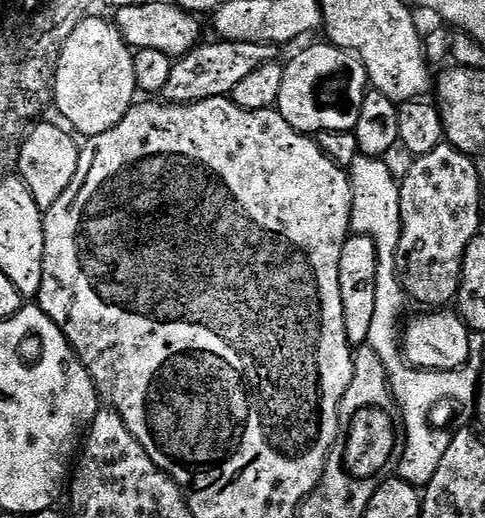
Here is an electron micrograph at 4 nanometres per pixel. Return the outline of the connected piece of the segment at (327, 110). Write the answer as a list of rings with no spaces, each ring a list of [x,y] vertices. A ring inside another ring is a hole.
[[[327,42],[316,44],[313,48],[298,53],[292,61],[287,61],[282,86],[278,90],[278,98],[274,107],[280,113],[280,117],[296,132],[305,134],[351,133],[356,127],[358,104],[355,99],[352,101],[348,97],[348,87],[351,86],[356,72],[358,76],[357,65],[349,53],[342,51],[341,48],[335,48]]]

